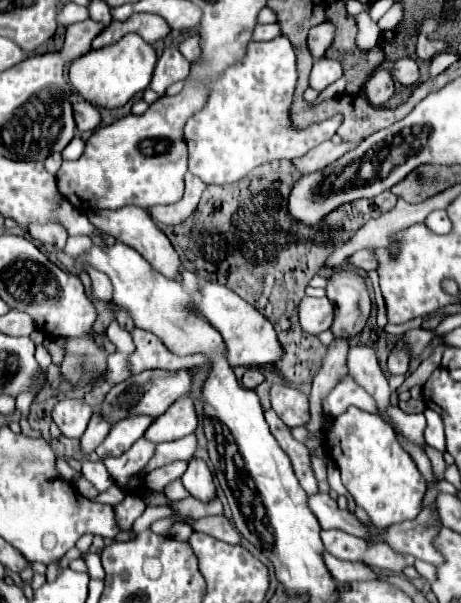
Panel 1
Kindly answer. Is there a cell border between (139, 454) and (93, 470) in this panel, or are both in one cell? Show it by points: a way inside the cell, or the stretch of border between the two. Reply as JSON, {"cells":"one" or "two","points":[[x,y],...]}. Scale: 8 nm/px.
{"cells":"two","points":[[103,460],[104,465],[106,466],[108,473],[110,474],[110,477],[112,477],[113,482],[115,483]]}

